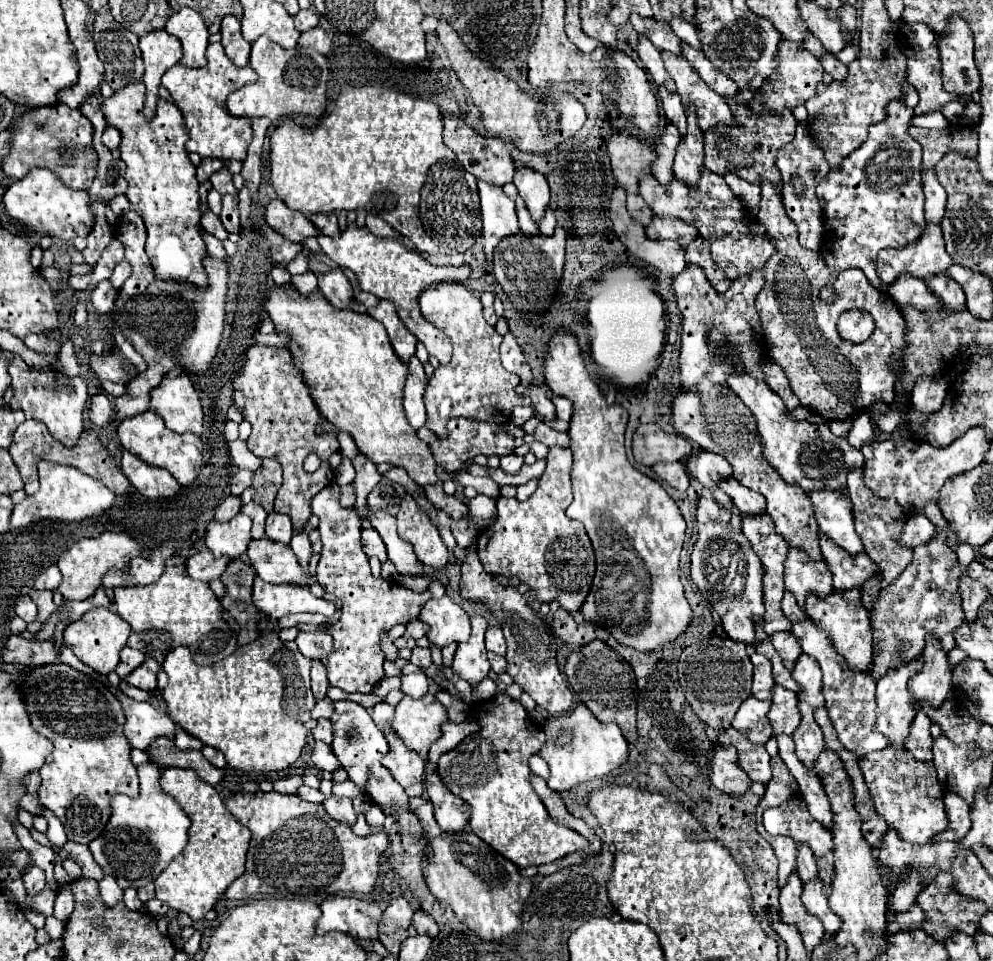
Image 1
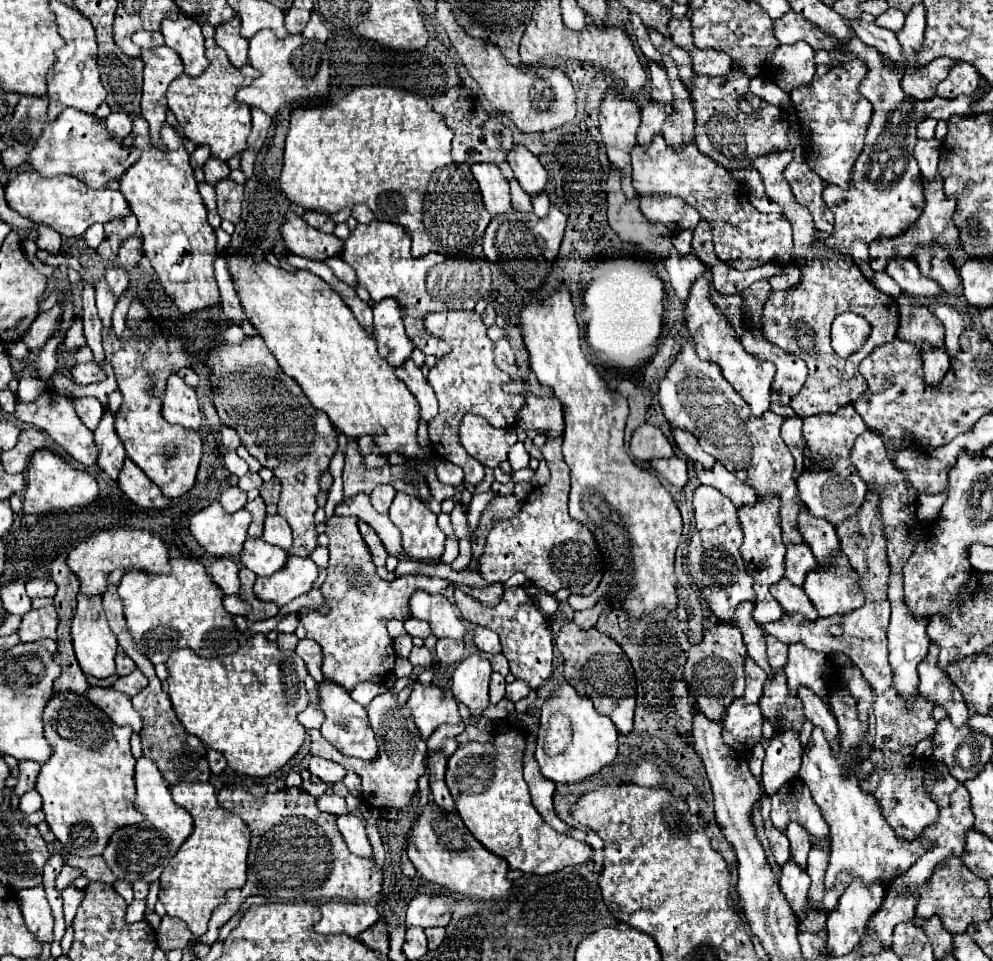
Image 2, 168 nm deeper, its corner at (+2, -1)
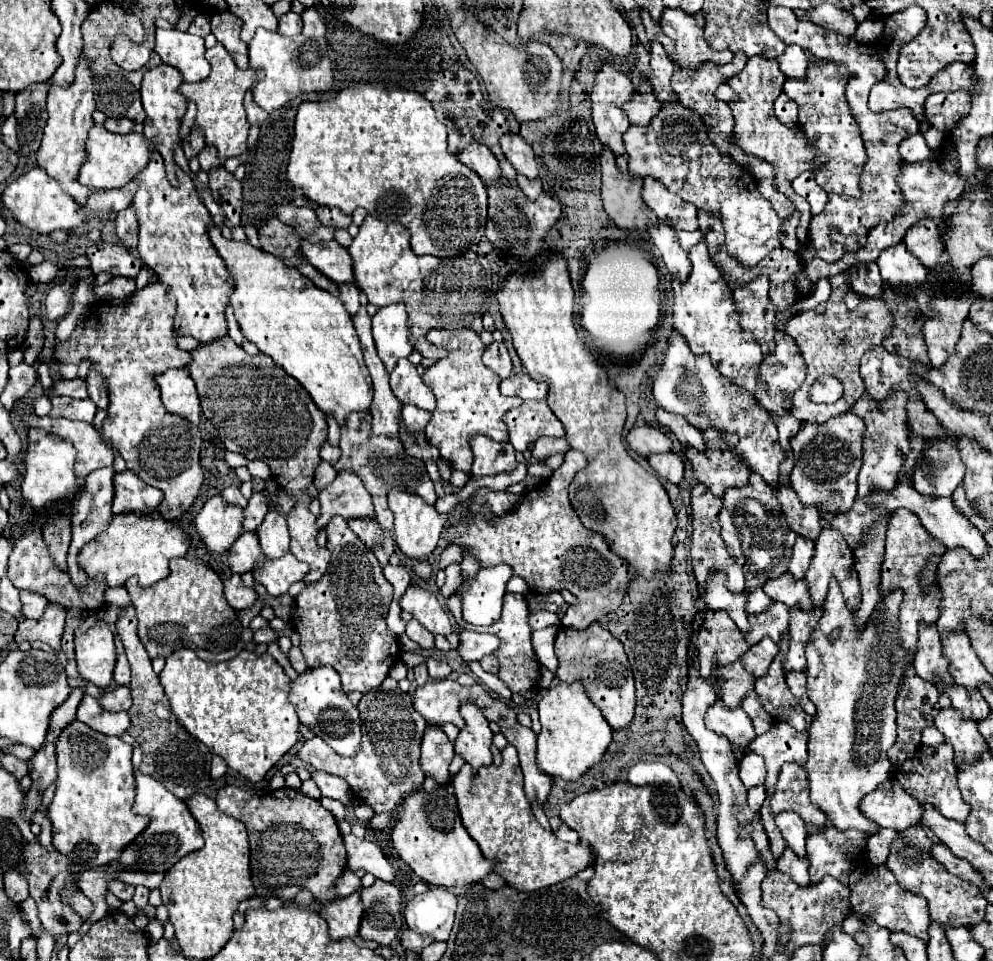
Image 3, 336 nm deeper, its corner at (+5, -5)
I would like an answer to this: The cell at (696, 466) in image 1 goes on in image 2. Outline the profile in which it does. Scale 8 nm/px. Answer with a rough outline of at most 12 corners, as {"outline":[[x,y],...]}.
{"outline":[[672,427],[678,449],[688,459],[712,467],[712,455],[700,447],[692,433]]}

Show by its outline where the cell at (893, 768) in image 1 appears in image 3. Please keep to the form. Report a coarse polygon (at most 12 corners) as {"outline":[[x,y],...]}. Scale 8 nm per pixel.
{"outline":[[895,777],[861,799],[879,827],[907,831],[923,807]]}

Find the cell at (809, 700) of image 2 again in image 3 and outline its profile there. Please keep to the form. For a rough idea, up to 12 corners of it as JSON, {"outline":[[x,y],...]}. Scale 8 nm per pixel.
{"outline":[[791,671],[787,685],[801,703],[805,695],[805,673]]}

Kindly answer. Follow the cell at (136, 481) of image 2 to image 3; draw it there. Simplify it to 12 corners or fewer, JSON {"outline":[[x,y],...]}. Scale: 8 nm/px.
{"outline":[[131,469],[115,473],[113,513],[157,515],[163,493]]}

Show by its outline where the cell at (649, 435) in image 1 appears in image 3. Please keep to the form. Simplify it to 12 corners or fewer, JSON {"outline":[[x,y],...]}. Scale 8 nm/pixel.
{"outline":[[649,425],[633,427],[627,443],[641,457],[669,453],[671,439]]}

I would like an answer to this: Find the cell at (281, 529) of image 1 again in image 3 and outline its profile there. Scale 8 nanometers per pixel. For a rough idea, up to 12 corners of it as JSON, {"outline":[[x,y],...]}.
{"outline":[[269,511],[257,529],[269,559],[289,553],[285,515]]}

